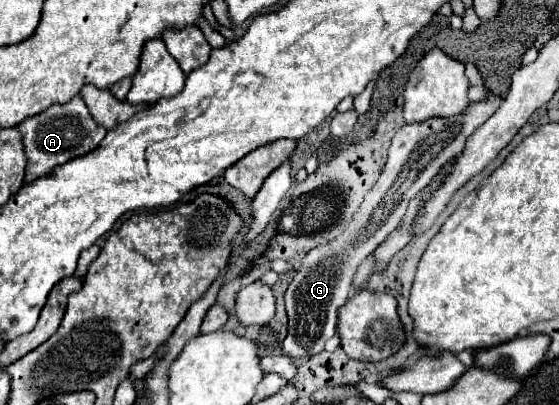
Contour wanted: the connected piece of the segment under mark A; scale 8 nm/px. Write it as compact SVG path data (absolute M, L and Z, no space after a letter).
M75 95L65 105L53 105L41 115L25 119L25 123L19 125L19 131L23 135L25 143L25 155L27 155L27 171L25 171L25 183L33 183L39 177L49 175L57 165L63 165L71 161L73 157L81 157L89 151L93 151L105 137L105 129L97 125L83 101L81 95Z

